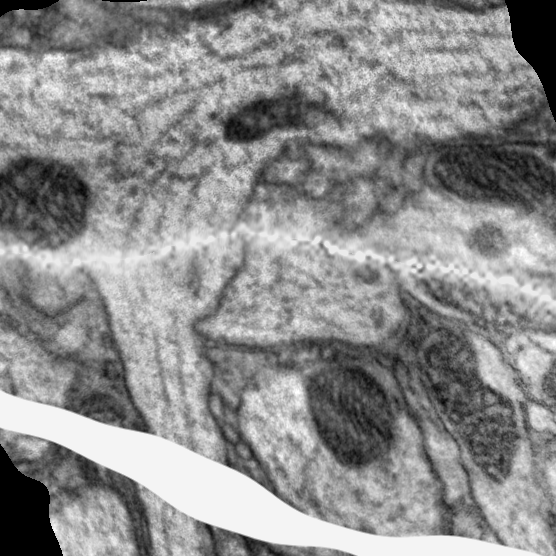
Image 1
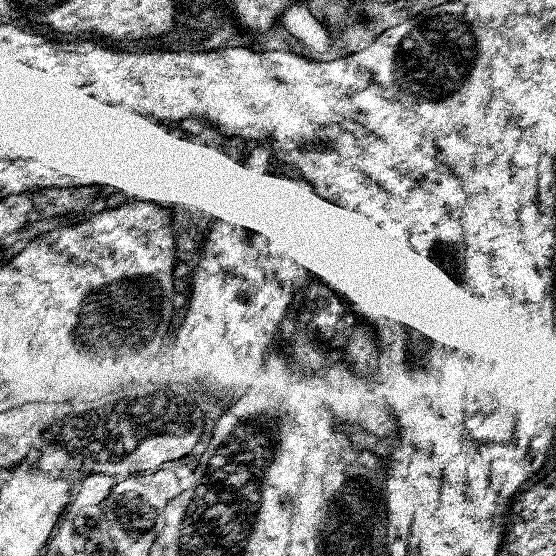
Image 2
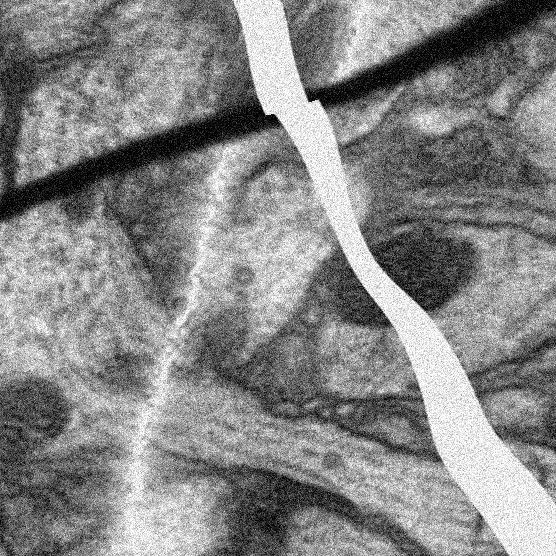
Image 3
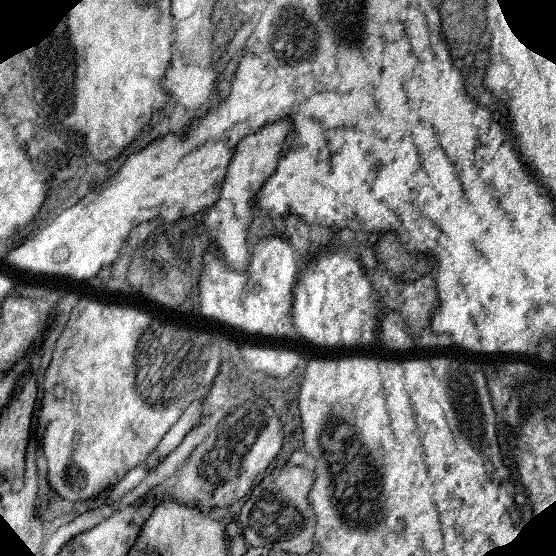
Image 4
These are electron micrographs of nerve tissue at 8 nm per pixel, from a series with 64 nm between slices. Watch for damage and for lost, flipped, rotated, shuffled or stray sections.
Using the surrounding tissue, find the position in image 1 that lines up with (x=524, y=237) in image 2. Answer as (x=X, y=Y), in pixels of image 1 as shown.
(x=195, y=57)

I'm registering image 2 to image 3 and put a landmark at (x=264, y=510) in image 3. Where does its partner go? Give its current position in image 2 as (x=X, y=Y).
(x=187, y=17)

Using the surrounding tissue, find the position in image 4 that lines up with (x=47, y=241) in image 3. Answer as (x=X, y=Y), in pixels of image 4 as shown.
(x=407, y=152)

